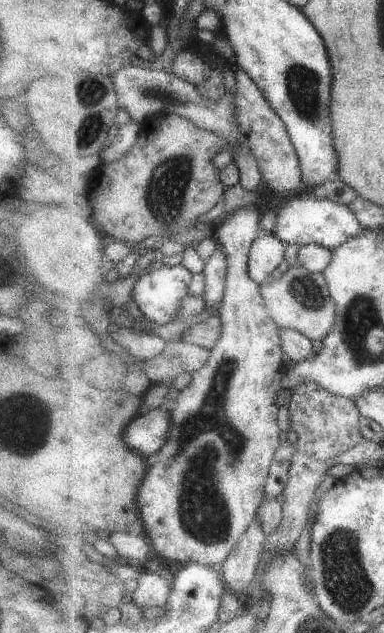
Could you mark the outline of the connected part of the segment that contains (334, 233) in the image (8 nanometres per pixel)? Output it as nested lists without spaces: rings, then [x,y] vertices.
[[[306,188],[303,193],[284,199],[284,201],[276,209],[275,233],[288,243],[297,243],[303,246],[314,242],[335,250],[346,243],[347,239],[353,238],[363,230],[358,214],[354,213],[350,205],[307,193]]]

